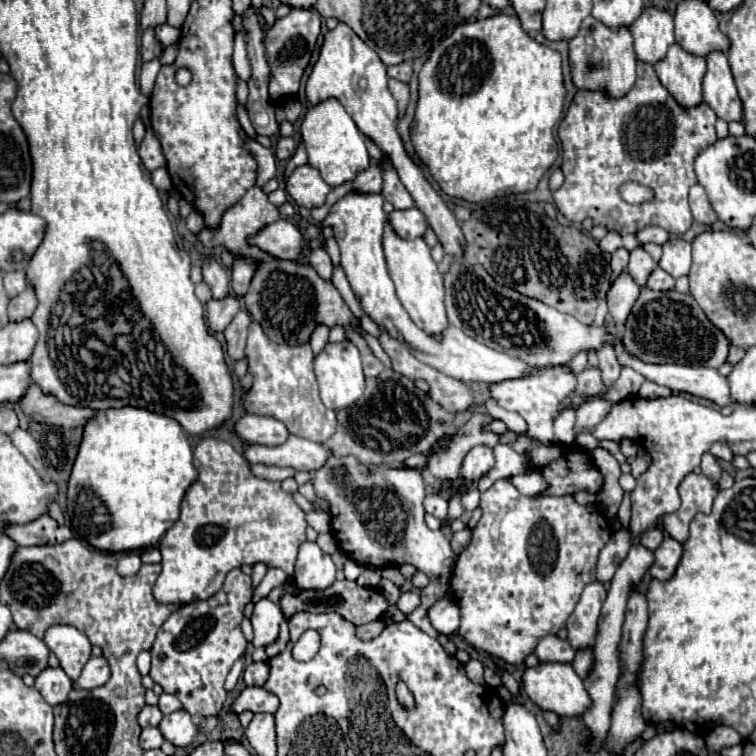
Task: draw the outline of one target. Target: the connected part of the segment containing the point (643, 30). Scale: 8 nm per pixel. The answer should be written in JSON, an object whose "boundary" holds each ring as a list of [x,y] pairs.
{"boundary":[[[648,6],[642,10],[638,20],[630,24],[634,36],[634,50],[638,60],[654,64],[664,58],[670,44],[674,44],[672,14],[664,8]]]}

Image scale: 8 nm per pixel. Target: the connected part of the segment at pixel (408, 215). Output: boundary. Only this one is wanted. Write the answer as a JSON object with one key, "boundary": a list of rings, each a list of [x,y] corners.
{"boundary":[[[408,208],[408,210],[394,210],[388,214],[388,224],[394,228],[394,232],[404,238],[404,240],[414,240],[424,234],[428,228],[426,216],[418,208]]]}

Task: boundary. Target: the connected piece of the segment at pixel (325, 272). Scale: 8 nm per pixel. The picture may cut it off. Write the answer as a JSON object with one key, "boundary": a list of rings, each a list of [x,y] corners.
{"boundary":[[[314,248],[310,252],[310,258],[308,258],[308,264],[326,280],[332,278],[332,264],[330,264],[330,256],[326,254],[324,248]]]}

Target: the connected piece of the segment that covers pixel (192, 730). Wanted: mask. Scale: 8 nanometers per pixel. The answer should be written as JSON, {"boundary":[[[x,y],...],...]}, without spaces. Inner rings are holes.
{"boundary":[[[186,710],[166,714],[158,728],[162,730],[164,738],[170,740],[174,746],[188,746],[200,730],[196,718]]]}

